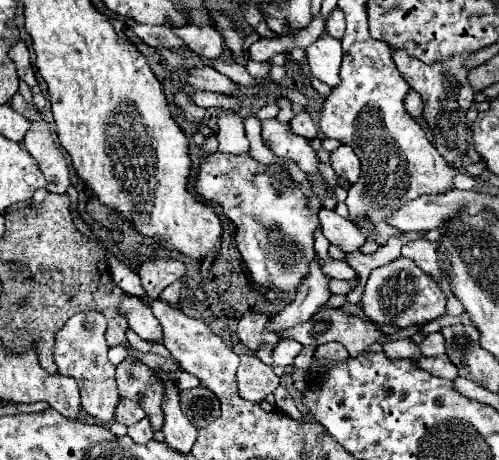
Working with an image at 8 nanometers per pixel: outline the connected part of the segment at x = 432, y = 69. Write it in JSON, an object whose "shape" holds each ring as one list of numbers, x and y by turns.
{"shape":[[406,48,394,50,392,56,400,74,404,74,408,82,412,82,412,90,416,90,424,100,424,118,432,128,436,150,440,150,446,162,458,160,462,154,466,154,466,148,468,148,466,110,474,102,474,88,468,82,470,70,466,68,466,60,470,58,470,54,454,54,434,64,426,64,410,56]]}

